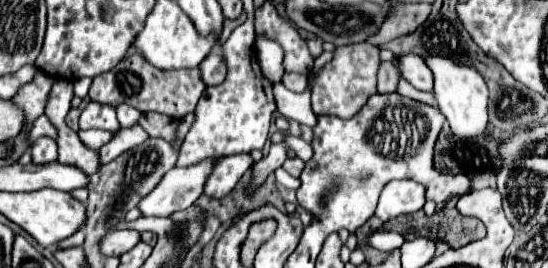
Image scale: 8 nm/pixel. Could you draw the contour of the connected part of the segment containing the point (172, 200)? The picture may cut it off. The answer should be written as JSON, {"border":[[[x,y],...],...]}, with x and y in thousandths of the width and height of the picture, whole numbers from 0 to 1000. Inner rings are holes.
{"border":[[[385,586],[345,623],[312,631],[301,653],[301,668],[294,668],[290,698],[276,713],[265,743],[257,743],[254,780],[261,787],[265,810],[268,802],[308,810],[319,787],[341,780],[370,720],[370,698],[392,608],[396,608],[396,586]]]}

